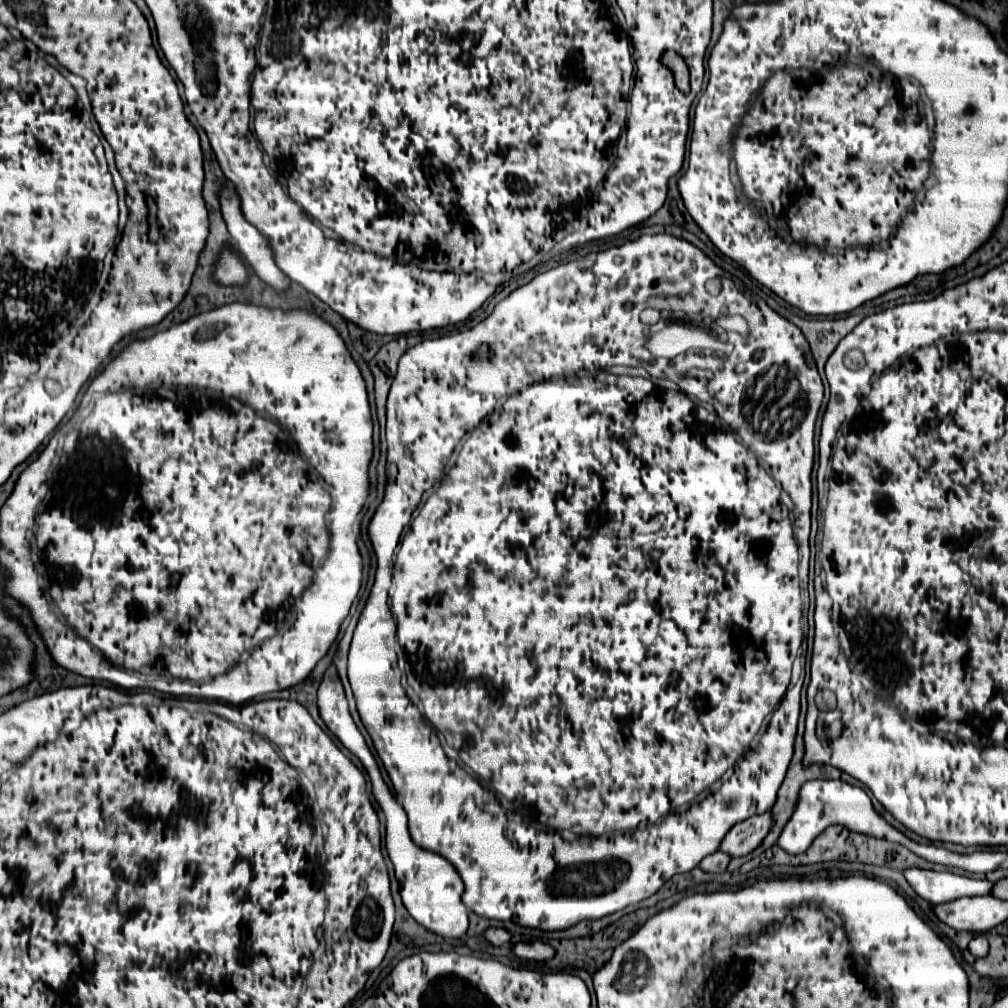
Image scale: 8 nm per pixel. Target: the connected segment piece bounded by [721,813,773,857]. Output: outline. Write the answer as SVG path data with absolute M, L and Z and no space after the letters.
M769 813L749 817L747 821L737 823L723 839L721 851L727 851L729 857L743 857L755 851L755 847L765 839L765 833L773 825L773 819L769 819Z

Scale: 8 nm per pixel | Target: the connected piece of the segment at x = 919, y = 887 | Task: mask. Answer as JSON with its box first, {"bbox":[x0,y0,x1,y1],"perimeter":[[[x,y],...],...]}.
{"bbox":[903,869,993,905],"perimeter":[[[905,869],[903,871],[911,889],[923,897],[925,901],[939,905],[947,901],[955,901],[959,897],[975,897],[987,895],[993,887],[989,881],[977,881],[963,875],[953,873],[937,873],[937,871],[923,871],[923,869]]]}

